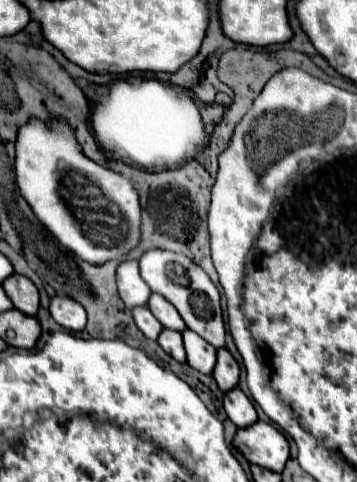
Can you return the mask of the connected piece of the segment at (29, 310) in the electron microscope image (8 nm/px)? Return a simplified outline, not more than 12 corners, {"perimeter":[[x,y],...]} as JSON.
{"perimeter":[[11,275],[3,289],[15,309],[35,315],[39,291],[31,279]]}

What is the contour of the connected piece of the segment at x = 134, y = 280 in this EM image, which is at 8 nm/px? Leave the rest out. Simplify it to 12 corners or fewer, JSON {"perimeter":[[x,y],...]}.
{"perimeter":[[137,261],[117,267],[117,287],[129,309],[147,305],[151,291]]}

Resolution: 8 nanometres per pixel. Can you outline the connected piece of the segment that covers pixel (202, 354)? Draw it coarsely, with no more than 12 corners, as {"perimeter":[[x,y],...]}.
{"perimeter":[[185,329],[187,363],[211,375],[215,347]]}

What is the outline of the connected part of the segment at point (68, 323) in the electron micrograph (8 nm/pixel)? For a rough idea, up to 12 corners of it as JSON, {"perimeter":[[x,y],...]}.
{"perimeter":[[71,297],[51,299],[51,317],[69,331],[83,331],[85,309]]}

